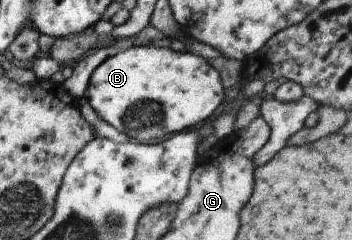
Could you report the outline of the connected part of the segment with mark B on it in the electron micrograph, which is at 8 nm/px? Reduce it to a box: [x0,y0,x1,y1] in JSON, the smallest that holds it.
[85,45,223,143]

